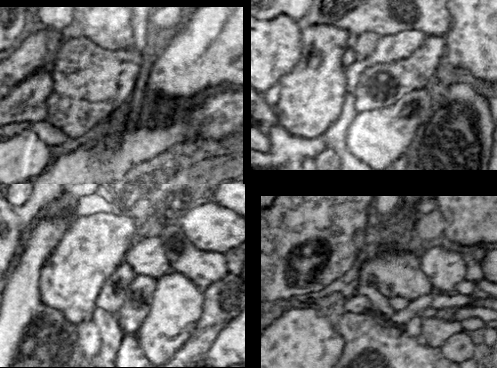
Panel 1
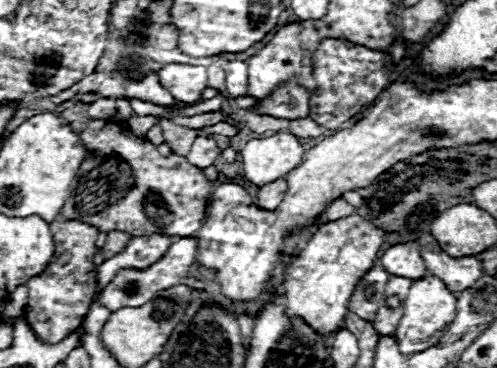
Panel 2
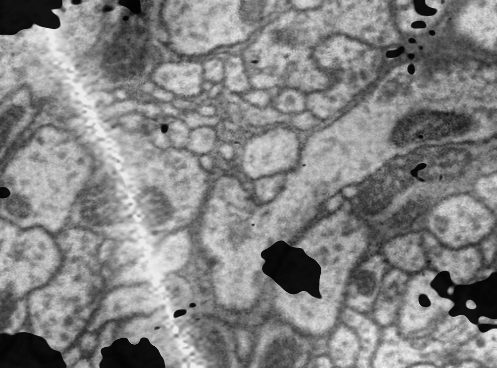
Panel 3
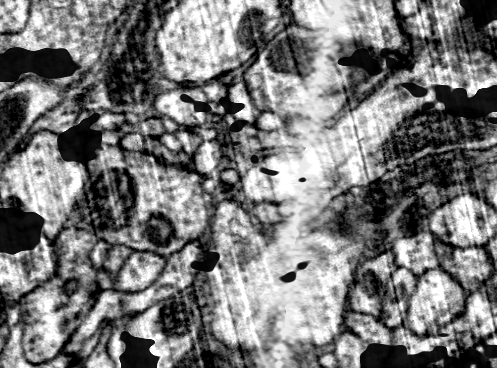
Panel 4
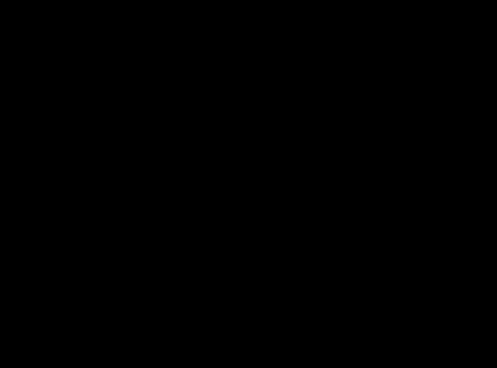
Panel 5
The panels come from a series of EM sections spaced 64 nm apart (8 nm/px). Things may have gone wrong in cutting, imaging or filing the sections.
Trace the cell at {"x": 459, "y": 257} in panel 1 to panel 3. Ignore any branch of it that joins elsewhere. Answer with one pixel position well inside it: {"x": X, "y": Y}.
{"x": 183, "y": 79}

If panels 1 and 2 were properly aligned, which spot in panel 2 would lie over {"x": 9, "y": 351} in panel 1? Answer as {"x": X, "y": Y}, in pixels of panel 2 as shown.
{"x": 261, "y": 353}

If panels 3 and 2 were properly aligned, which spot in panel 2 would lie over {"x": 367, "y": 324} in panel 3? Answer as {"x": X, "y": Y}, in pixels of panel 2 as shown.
{"x": 370, "y": 334}

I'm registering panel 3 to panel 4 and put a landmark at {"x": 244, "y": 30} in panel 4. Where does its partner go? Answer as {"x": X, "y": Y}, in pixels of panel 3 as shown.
{"x": 243, "y": 10}

